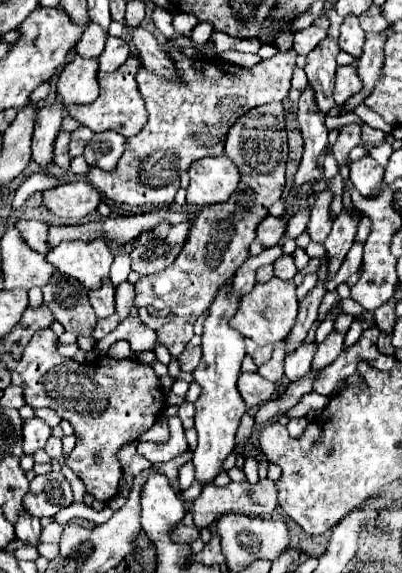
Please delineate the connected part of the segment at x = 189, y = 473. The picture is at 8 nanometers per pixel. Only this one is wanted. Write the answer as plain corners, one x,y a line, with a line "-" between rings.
191,461
185,463
179,468
178,478
182,491
190,487
195,480
195,468

